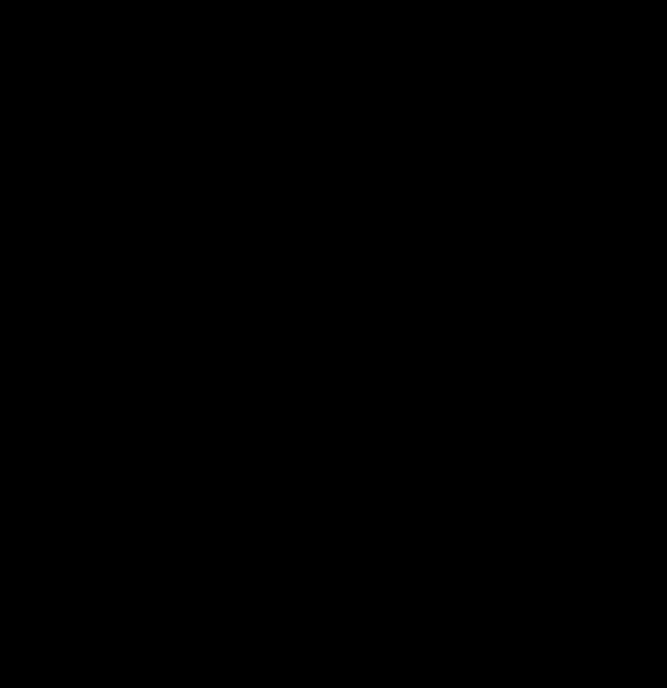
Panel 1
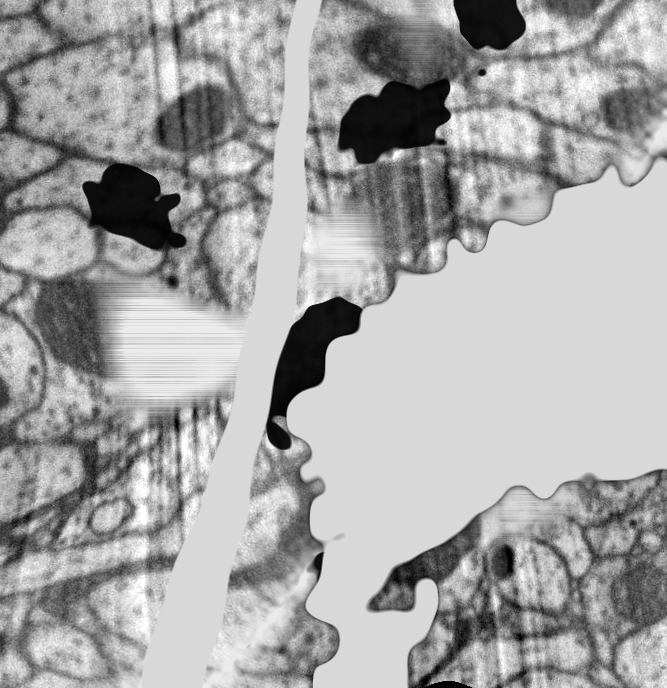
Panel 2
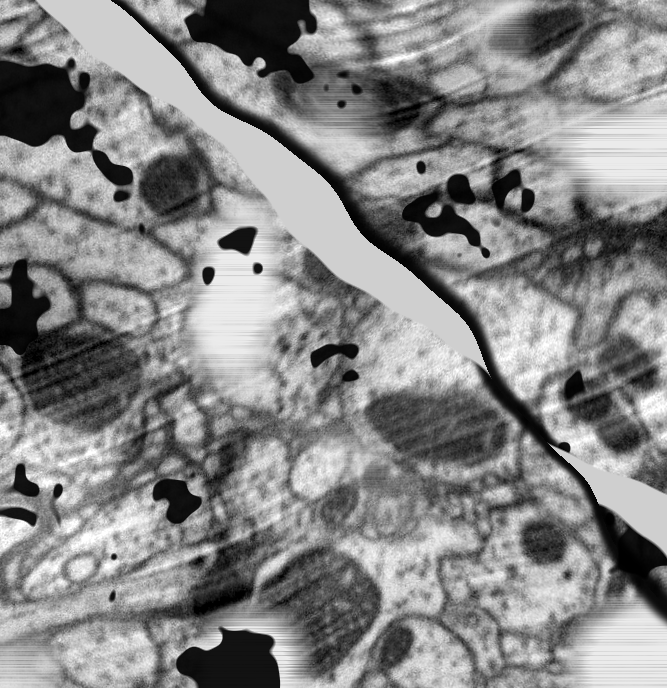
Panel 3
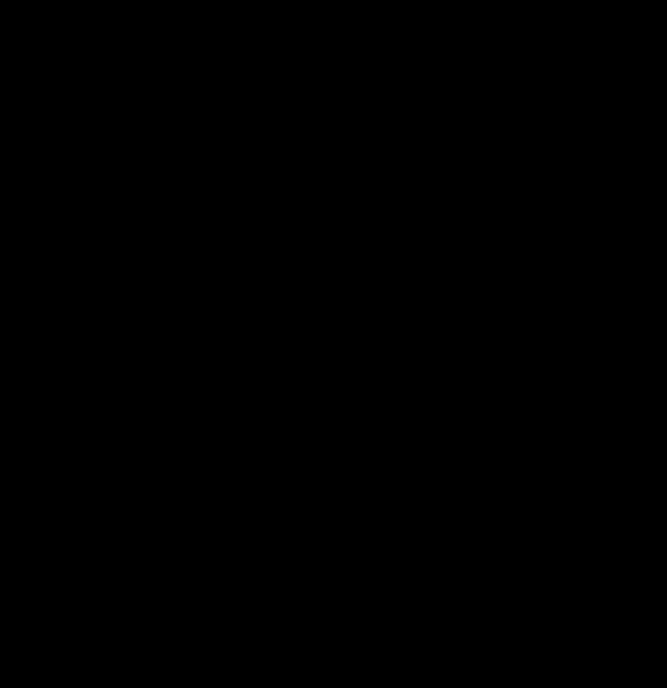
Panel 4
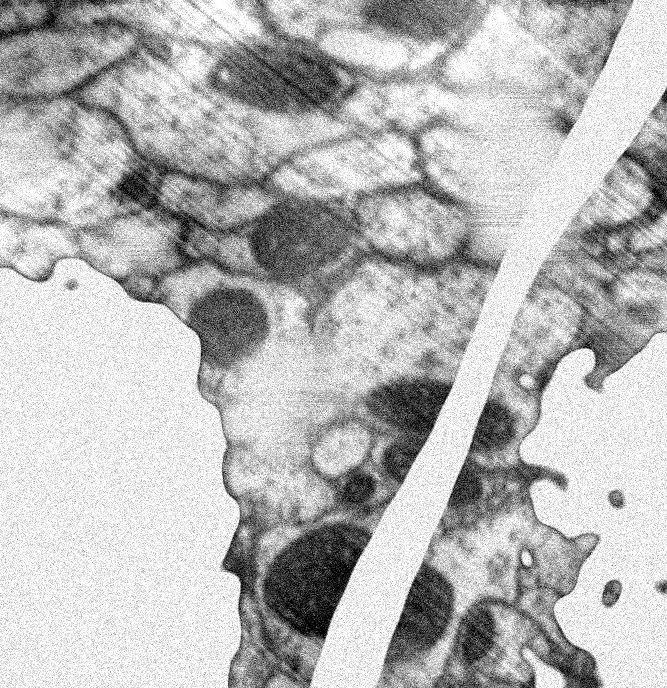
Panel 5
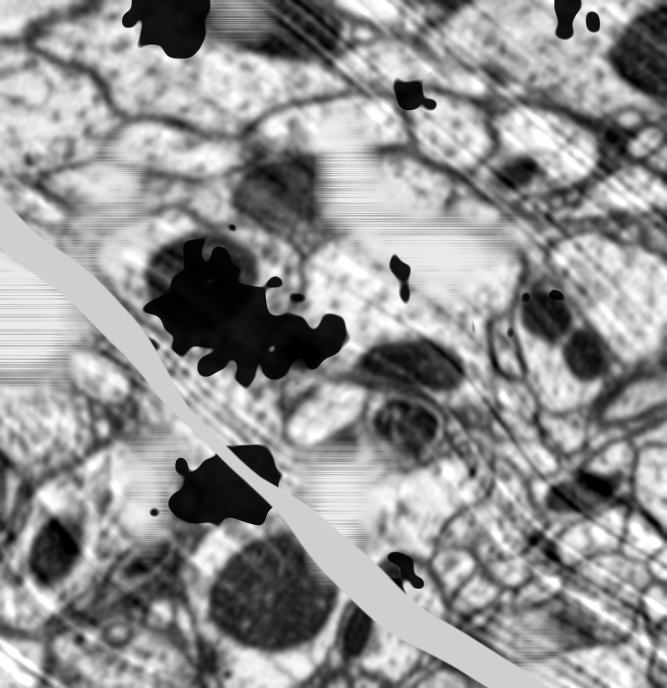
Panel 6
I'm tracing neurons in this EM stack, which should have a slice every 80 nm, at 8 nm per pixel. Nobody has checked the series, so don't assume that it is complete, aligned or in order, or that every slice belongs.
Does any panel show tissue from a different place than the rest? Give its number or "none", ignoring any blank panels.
none

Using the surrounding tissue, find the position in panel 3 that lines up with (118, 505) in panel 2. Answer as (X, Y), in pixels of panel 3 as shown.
(88, 556)

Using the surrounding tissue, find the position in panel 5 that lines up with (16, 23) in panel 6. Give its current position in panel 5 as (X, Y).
(41, 79)

